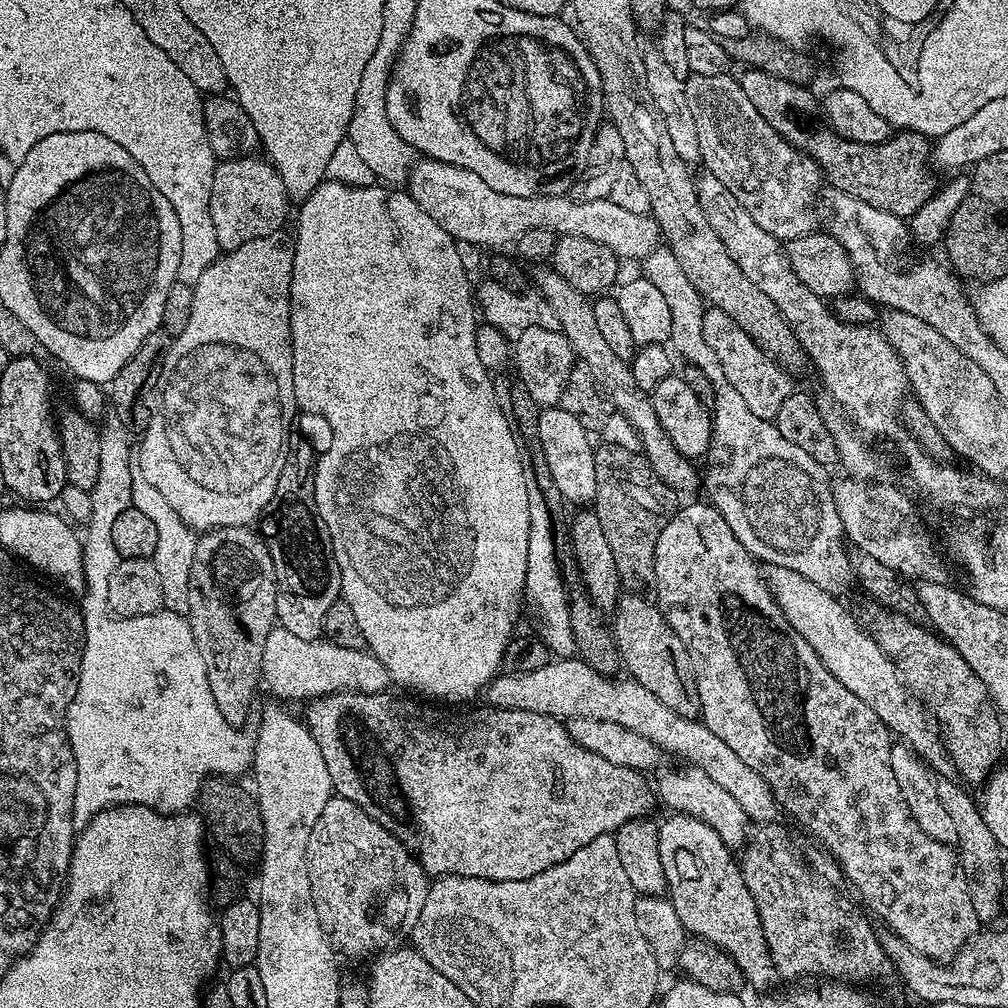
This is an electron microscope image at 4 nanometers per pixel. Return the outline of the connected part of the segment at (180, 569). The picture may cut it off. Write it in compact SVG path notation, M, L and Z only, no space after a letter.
M132 452L130 456L130 474L132 475L132 506L146 514L158 531L158 543L151 556L154 568L162 587L163 604L168 612L187 615L190 604L189 574L193 564L193 550L195 548L195 535L193 531L182 522L176 511L172 510L166 498L150 482L146 481L142 473L142 464L139 453Z

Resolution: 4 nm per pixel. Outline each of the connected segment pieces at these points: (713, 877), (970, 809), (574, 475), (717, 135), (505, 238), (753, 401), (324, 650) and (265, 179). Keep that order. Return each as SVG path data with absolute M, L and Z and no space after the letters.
M679 814L669 815L668 821L660 824L658 834L658 854L662 854L662 870L666 870L666 882L668 883L666 895L668 901L674 906L678 913L678 919L682 921L685 933L693 937L714 942L738 966L744 971L745 981L760 990L768 990L778 980L778 973L774 962L770 958L770 950L766 946L766 934L762 934L762 918L758 918L758 906L754 906L754 898L750 890L746 890L746 882L740 873L740 866L733 849L718 838L718 830L710 830L706 822L698 818L681 816Z
M952 778L937 779L938 798L941 799L944 809L950 814L957 830L955 847L958 849L961 864L964 865L966 882L970 890L970 898L974 902L974 914L978 914L981 923L988 924L994 921L1002 904L1004 890L1004 876L1002 874L1002 849L994 834L982 818L980 805L965 788L963 783Z
M554 407L543 409L541 416L536 420L535 439L545 450L547 465L550 466L551 477L555 485L561 490L564 499L569 505L588 506L596 499L594 490L594 443L590 437L589 429L574 418L574 414L565 408Z
M692 74L684 81L686 98L690 98L690 110L694 113L694 126L698 126L698 146L703 167L712 172L714 178L718 178L718 182L722 182L742 206L746 206L750 218L754 218L754 222L758 222L762 230L781 242L798 238L810 231L808 211L812 208L812 199L820 188L820 180L822 181L820 166L788 144L786 138L782 138L782 134L778 134L774 126L770 126L770 122L766 122L766 118L762 118L762 114L754 110L754 102L746 98L739 79L732 77L731 80L730 77L728 74Z
M420 158L413 163L406 181L406 191L409 196L414 198L414 202L418 202L418 206L422 206L422 210L426 210L426 214L430 214L430 218L434 218L434 222L438 222L438 226L442 226L442 230L446 230L446 234L450 234L461 245L467 246L467 244L481 244L484 248L496 248L499 244L508 244L508 246L515 245L519 236L524 234L526 230L532 230L534 228L546 228L550 229L558 236L578 236L588 238L591 241L598 242L599 245L607 246L610 250L620 257L626 260L626 258L637 258L642 260L645 256L648 256L656 247L659 247L662 235L660 233L660 227L655 219L650 214L640 215L631 213L630 210L625 210L622 206L618 206L609 197L604 199L594 199L592 201L574 198L572 200L571 195L568 194L553 194L551 196L515 196L514 194L498 194L498 190L493 190L491 186L486 186L486 182L482 182L482 178L478 178L478 174L474 174L470 170L466 170L462 166L454 166L453 164L447 164L446 162L438 162L437 160L429 160L427 158Z
M709 307L705 311L702 334L706 334L706 343L714 349L714 354L718 354L718 362L722 362L722 370L726 378L730 378L730 386L738 390L738 395L746 401L746 406L750 406L750 411L758 414L758 418L775 421L782 402L786 402L794 390L793 377L721 308Z
M279 626L273 628L266 642L260 674L266 688L268 684L269 690L284 700L311 702L319 696L329 696L335 692L374 694L387 692L390 688L386 666L382 666L373 652L364 648L346 650L346 646L331 644L326 638L298 638L298 634Z
M237 154L224 158L212 170L210 218L214 222L214 234L218 234L218 242L224 252L246 246L246 242L254 238L279 233L288 216L290 201L286 186L282 186L282 178L267 159L257 156Z

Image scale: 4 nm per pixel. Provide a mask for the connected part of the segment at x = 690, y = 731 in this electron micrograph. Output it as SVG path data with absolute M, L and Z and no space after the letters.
M556 658L538 670L504 672L497 675L486 689L486 697L488 696L487 703L493 708L530 710L534 714L555 716L564 722L574 718L594 718L598 722L618 722L622 726L626 726L626 730L634 730L634 734L642 734L642 738L650 738L650 742L654 742L654 746L658 746L661 753L668 755L669 752L672 756L681 756L684 759L681 761L687 765L703 770L712 781L718 782L718 786L722 786L722 790L726 790L726 794L731 794L738 801L738 806L742 806L749 821L772 822L777 819L778 801L772 792L772 787L765 782L762 774L750 770L750 766L746 766L746 762L742 762L742 758L738 758L738 754L734 754L734 750L730 750L730 746L726 746L726 742L722 742L722 738L718 738L718 734L714 734L714 730L710 730L704 725L703 720L699 718L691 720L682 714L674 714L674 710L670 710L670 706L658 702L658 698L654 698L654 694L650 694L650 690L646 690L646 686L642 686L637 680L618 679L615 675L599 673L582 659Z

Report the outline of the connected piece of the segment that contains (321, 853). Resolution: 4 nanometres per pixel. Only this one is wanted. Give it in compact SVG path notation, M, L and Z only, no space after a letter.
M332 795L326 802L314 830L310 830L308 847L310 890L314 898L314 910L318 910L318 922L337 953L348 956L364 956L367 952L379 954L403 945L416 928L418 914L426 902L430 877L413 853L393 832L383 828L366 810L354 806L346 798Z

